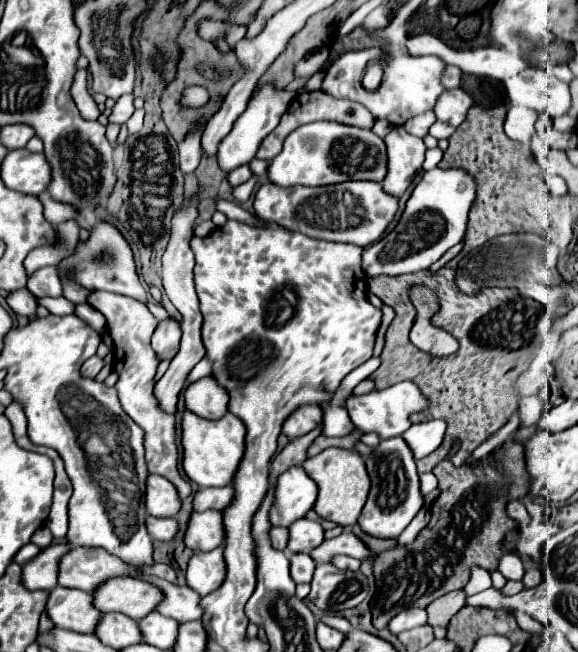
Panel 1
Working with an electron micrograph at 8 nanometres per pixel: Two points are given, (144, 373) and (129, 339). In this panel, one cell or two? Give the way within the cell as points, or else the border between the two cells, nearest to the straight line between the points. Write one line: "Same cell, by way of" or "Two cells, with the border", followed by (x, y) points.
Same cell, by way of (142, 356)

